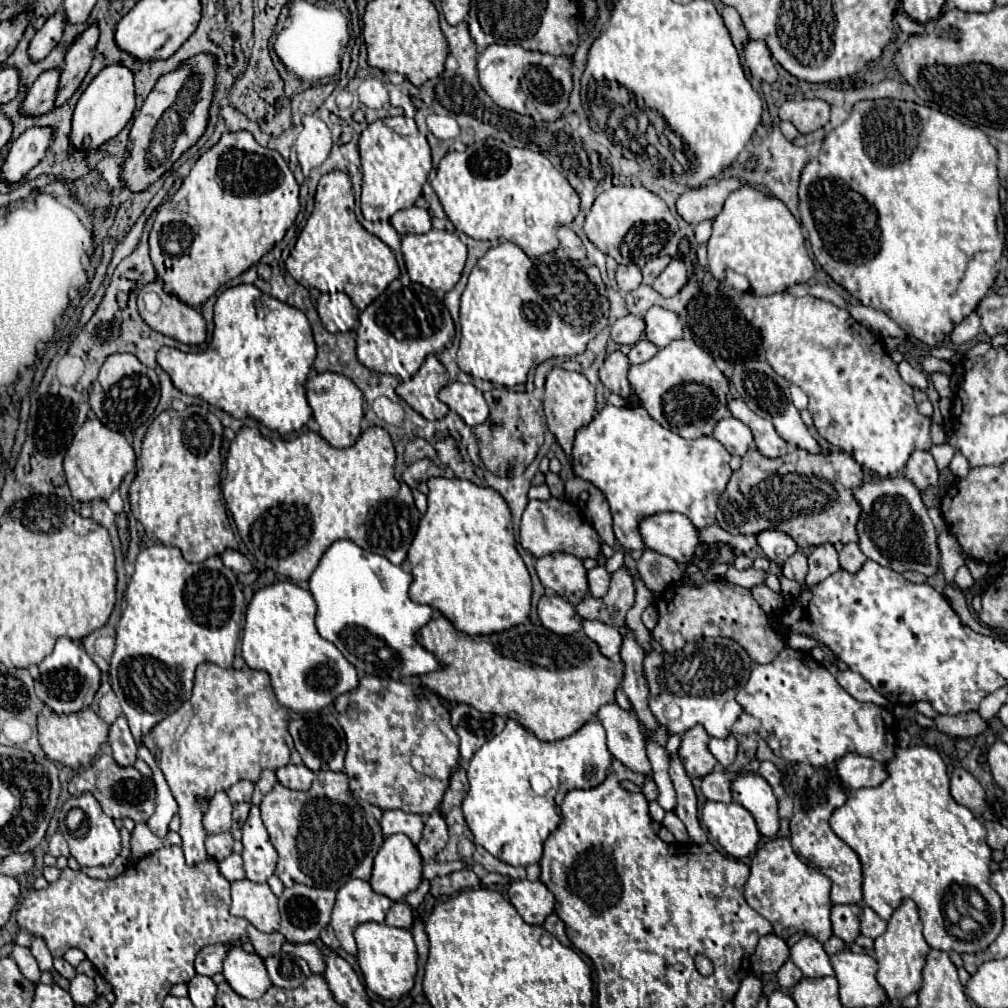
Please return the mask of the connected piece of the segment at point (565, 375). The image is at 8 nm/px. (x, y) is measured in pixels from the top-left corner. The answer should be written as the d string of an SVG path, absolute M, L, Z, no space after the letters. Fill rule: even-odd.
M553 367L551 373L547 375L545 381L545 419L549 431L557 437L559 445L571 457L571 445L575 439L575 431L583 425L587 425L593 419L595 413L595 387L587 381L583 373L577 371L567 371L561 367Z

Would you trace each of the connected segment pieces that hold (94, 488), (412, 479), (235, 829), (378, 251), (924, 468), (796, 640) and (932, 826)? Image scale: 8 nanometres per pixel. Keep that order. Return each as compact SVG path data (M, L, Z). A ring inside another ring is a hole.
M95 417L95 419L87 419L75 433L67 449L63 469L65 469L65 477L67 477L73 499L77 501L109 499L111 493L123 481L123 477L135 469L135 453L129 441L119 431L105 427Z
M421 459L413 465L409 465L401 477L409 485L409 489L419 489L421 493L427 493L427 481L431 477L439 477L439 475L443 475L443 473L433 465L433 461Z
M239 803L239 805L233 807L233 827L231 827L231 833L233 833L235 839L241 839L241 827L247 821L249 809L251 809L249 803Z
M343 171L323 175L317 185L315 207L297 237L295 249L285 261L285 269L305 289L319 289L330 294L344 292L351 297L353 305L363 311L399 277L399 267L393 251L379 237L361 227L353 207L351 177Z
M913 451L905 465L903 477L909 479L921 493L929 487L937 487L939 473L937 473L931 453L929 451Z
M790 633L789 637L787 637L787 644L794 649L805 652L809 652L812 648L821 645L818 641L805 635L799 635L799 633Z
M915 745L905 749L895 749L893 759L885 763L887 779L879 787L871 789L857 789L851 791L845 805L835 809L829 825L833 833L843 839L861 859L863 865L863 901L869 905L879 917L885 921L891 913L899 907L899 903L909 897L917 903L921 923L923 923L923 937L933 949L941 951L957 951L957 953L975 953L987 947L1001 931L1001 899L989 887L989 863L991 863L991 849L985 843L985 827L973 817L967 807L961 807L949 793L949 773L941 755L927 747ZM955 885L967 885L981 893L987 901L993 919L999 921L999 927L987 927L987 933L965 933L961 931L959 923L949 921L947 917L947 893Z

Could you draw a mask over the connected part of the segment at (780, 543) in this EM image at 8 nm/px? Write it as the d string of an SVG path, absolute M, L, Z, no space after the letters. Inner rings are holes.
M773 529L761 531L757 535L757 543L759 543L761 551L767 555L767 559L771 559L771 561L775 561L779 565L799 549L797 543L787 533L773 531Z

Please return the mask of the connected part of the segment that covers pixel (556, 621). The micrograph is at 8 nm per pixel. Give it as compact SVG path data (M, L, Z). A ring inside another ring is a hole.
M543 595L537 605L537 615L543 627L557 635L571 635L583 627L575 615L575 607L559 595Z

